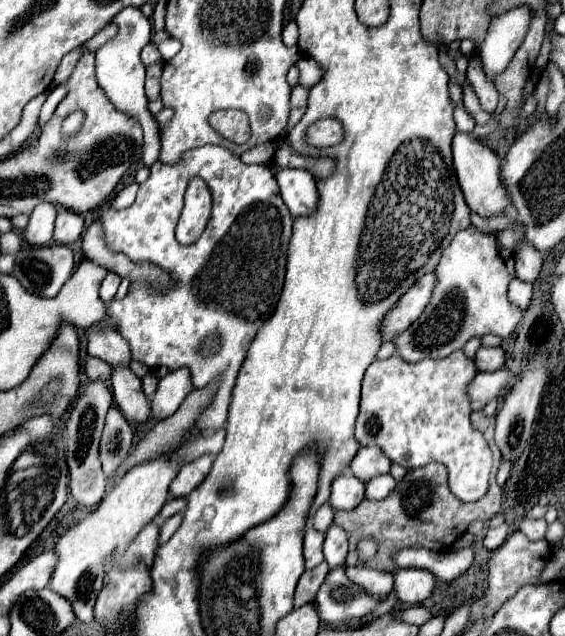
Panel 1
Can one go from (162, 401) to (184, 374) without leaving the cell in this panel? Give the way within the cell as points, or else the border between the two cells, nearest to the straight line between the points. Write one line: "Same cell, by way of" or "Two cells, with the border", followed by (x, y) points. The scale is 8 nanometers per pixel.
Same cell, by way of (169, 385)

